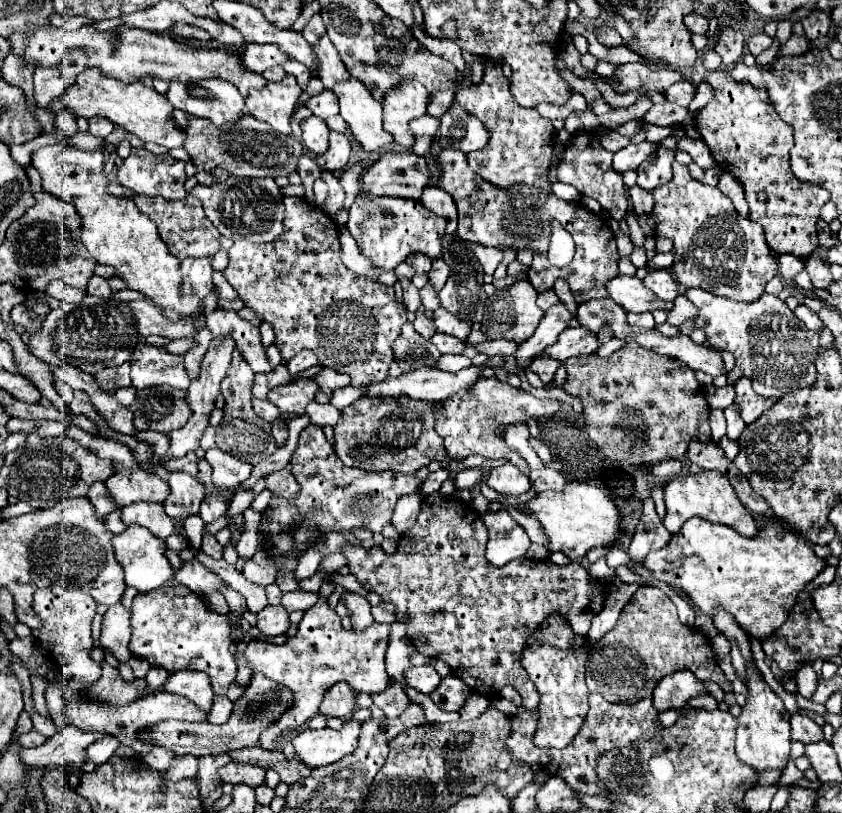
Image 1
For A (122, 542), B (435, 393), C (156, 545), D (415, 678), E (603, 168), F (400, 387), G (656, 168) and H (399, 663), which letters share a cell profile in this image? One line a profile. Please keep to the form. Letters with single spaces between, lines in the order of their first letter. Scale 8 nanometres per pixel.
A C
B F
D
E
G
H

